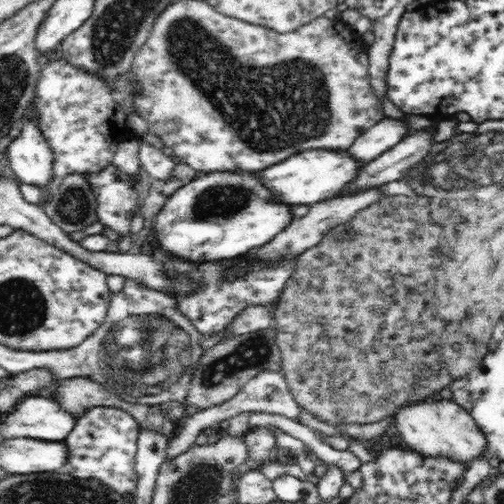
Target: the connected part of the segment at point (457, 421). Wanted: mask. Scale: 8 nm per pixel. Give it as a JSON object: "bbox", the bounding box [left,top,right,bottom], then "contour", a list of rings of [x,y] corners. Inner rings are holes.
{"bbox":[394,398,488,465],"contour":[[[433,398],[431,402],[414,402],[408,408],[398,410],[394,423],[409,450],[426,458],[447,458],[462,465],[473,464],[474,458],[482,457],[488,448],[488,439],[474,418],[452,400]]]}

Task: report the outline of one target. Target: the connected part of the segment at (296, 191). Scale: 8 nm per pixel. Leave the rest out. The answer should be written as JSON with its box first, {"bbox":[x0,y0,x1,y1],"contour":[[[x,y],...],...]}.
{"bbox":[258,150,366,205],"contour":[[[308,150],[290,156],[284,162],[278,162],[262,170],[258,180],[274,198],[274,202],[284,205],[314,205],[338,197],[338,193],[350,182],[354,182],[366,163],[358,163],[346,151]]]}

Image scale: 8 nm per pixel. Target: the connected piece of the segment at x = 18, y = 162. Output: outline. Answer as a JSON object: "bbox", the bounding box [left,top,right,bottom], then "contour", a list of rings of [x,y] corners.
{"bbox":[5,120,53,186],"contour":[[[30,120],[22,122],[18,139],[10,143],[5,153],[9,159],[9,171],[20,184],[51,186],[53,183],[53,153],[37,124]]]}

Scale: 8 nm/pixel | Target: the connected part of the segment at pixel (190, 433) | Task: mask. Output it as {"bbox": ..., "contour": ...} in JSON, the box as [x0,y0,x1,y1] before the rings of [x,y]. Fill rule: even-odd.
{"bbox":[166,371,302,460],"contour":[[[262,371],[254,375],[230,400],[199,410],[197,414],[192,417],[186,417],[182,420],[182,427],[173,435],[166,448],[166,460],[182,454],[188,450],[195,441],[196,436],[203,432],[204,429],[211,426],[218,426],[231,417],[239,415],[241,412],[266,412],[269,414],[282,414],[291,420],[295,420],[302,411],[299,406],[295,404],[293,396],[287,388],[287,382],[283,378],[283,373],[278,371]]]}

